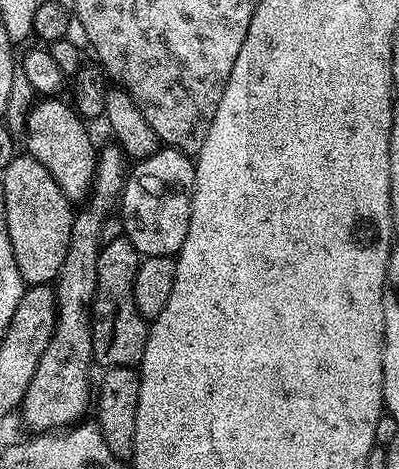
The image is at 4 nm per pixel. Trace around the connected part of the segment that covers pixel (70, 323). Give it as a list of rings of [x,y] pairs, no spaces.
[[[110,143],[111,145],[107,145],[103,148],[103,146],[98,150],[96,154],[95,161],[95,171],[94,171],[94,179],[91,184],[91,189],[86,197],[86,199],[80,204],[80,207],[76,210],[74,214],[72,227],[71,227],[71,235],[69,239],[69,247],[67,247],[67,255],[65,255],[65,260],[63,261],[63,265],[60,269],[59,276],[55,281],[55,297],[56,297],[56,324],[54,329],[54,335],[50,339],[50,343],[48,343],[45,351],[42,353],[42,357],[37,365],[37,369],[35,369],[35,373],[29,383],[29,387],[27,387],[27,391],[23,397],[23,401],[21,404],[21,411],[24,411],[25,414],[31,415],[31,421],[33,424],[41,424],[47,425],[43,427],[49,427],[51,423],[57,423],[56,425],[69,425],[77,420],[80,420],[80,417],[86,407],[88,407],[91,403],[91,394],[89,395],[89,367],[92,368],[94,357],[92,355],[92,333],[91,333],[91,317],[90,317],[90,308],[89,306],[94,301],[95,291],[96,291],[96,283],[97,283],[97,256],[99,256],[100,251],[103,246],[103,229],[105,227],[105,223],[109,217],[109,213],[120,204],[123,188],[126,185],[126,174],[127,174],[127,166],[125,167],[125,163],[127,163],[126,154],[122,149],[118,146],[118,144]]]

